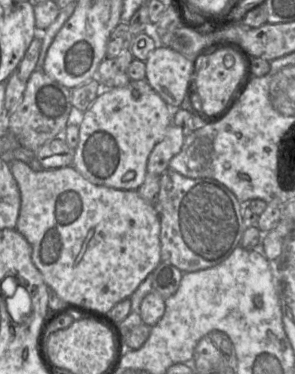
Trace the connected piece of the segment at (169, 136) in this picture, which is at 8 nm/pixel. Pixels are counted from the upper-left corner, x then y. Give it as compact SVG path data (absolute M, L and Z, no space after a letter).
M171 124L148 157L147 173L160 176L165 172L169 168L170 160L180 152L184 139L182 128Z

